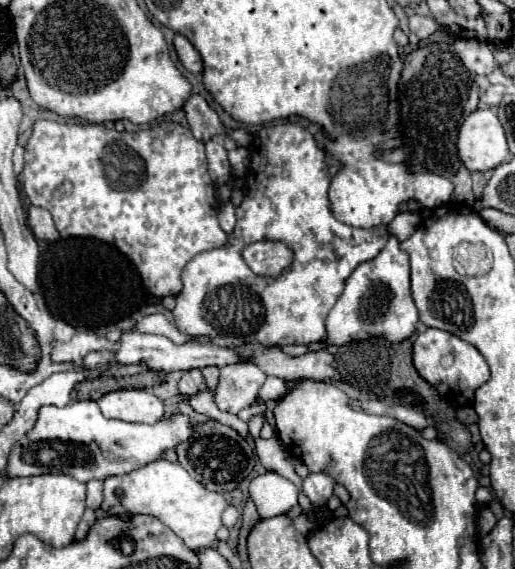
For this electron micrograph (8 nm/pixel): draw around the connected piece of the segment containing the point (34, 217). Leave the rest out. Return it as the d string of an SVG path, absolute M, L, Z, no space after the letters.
M31 206L29 212L27 212L27 224L29 224L29 228L33 230L33 234L35 234L39 240L47 240L47 242L59 240L59 232L57 232L57 228L55 228L53 216L51 216L51 212L47 212L45 208Z

